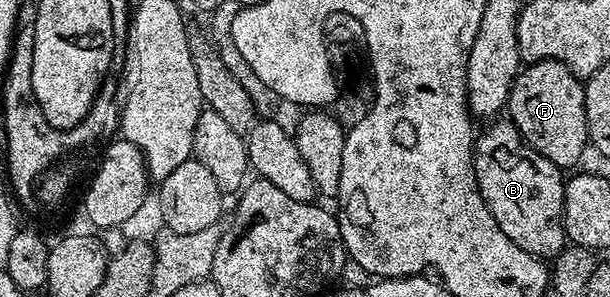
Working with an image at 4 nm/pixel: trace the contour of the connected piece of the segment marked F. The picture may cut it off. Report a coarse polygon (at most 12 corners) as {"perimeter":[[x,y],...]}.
{"perimeter":[[561,61],[526,64],[505,111],[560,169],[588,150],[583,83]]}

